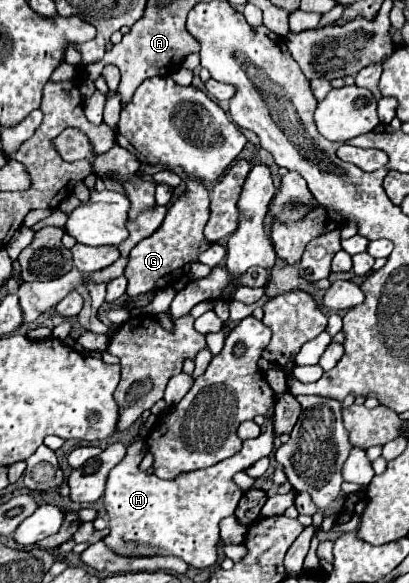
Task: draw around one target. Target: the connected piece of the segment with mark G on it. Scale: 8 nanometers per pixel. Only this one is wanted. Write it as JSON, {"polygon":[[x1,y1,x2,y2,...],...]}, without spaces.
{"polygon":[[180,167,170,170,184,180,186,190,172,204,162,226,150,238,144,238,138,246,134,246,134,250,130,252,130,260,124,270,124,276,128,278,128,292,126,292,128,296,152,292,152,290,156,290,156,286,162,286,162,282,172,282,174,278,178,278,182,272,188,270,190,262,198,260,198,254,202,254,204,250,208,250,212,246,212,242,208,242,202,234,202,230,208,222,208,214,210,214,208,188,196,176,184,174,184,170]]}

